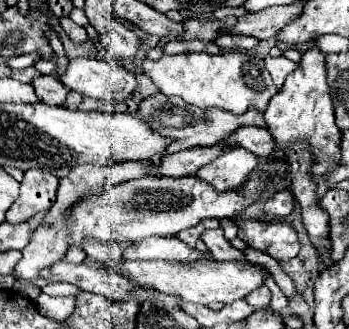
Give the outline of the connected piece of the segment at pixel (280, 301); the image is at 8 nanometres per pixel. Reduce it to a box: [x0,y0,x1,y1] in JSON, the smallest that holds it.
[264,277,289,311]

